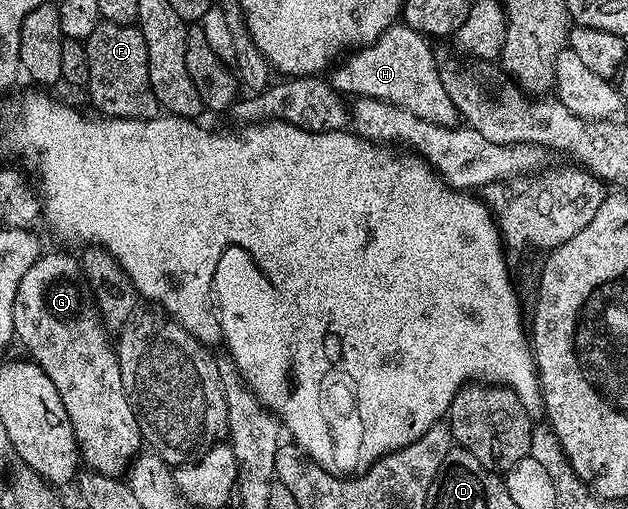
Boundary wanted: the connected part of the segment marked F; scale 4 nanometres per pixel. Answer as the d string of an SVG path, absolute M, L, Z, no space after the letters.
M99 20L96 31L86 37L84 44L88 55L88 83L85 88L99 114L128 119L159 116L160 106L148 79L148 47L137 24L117 25Z

